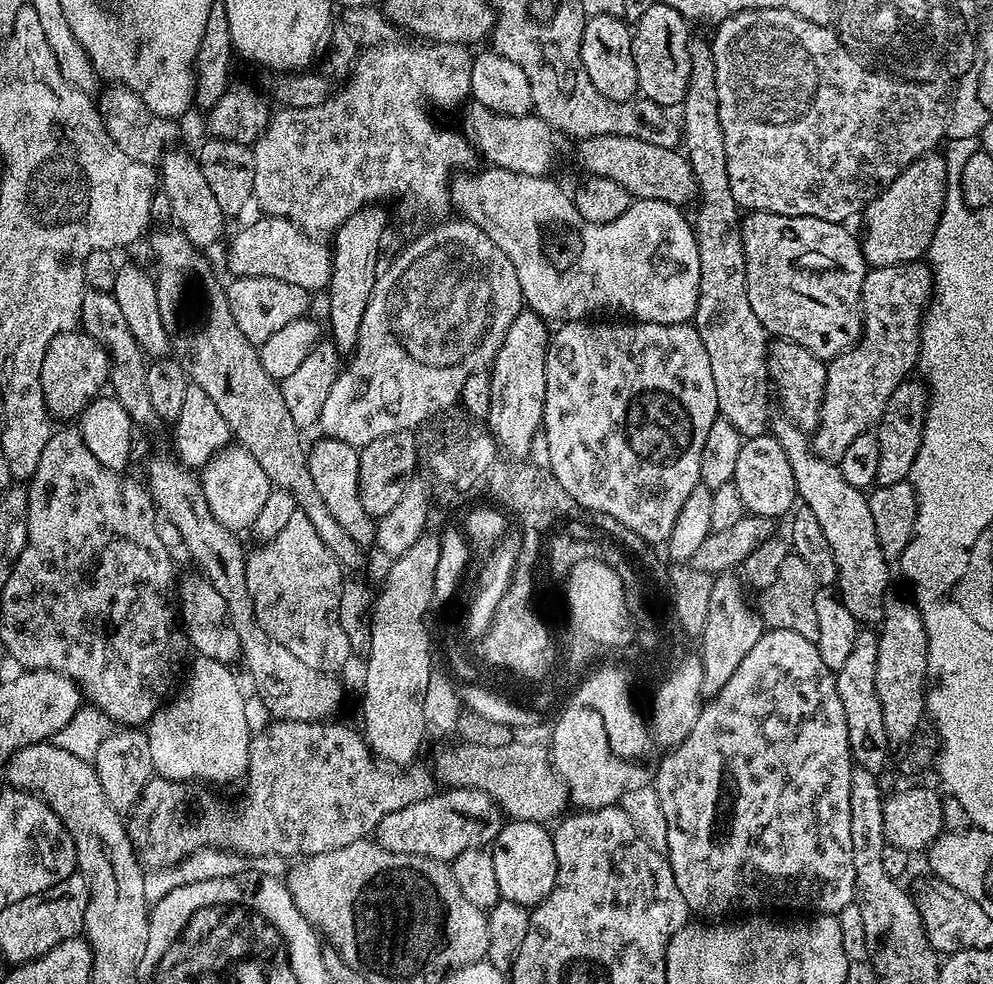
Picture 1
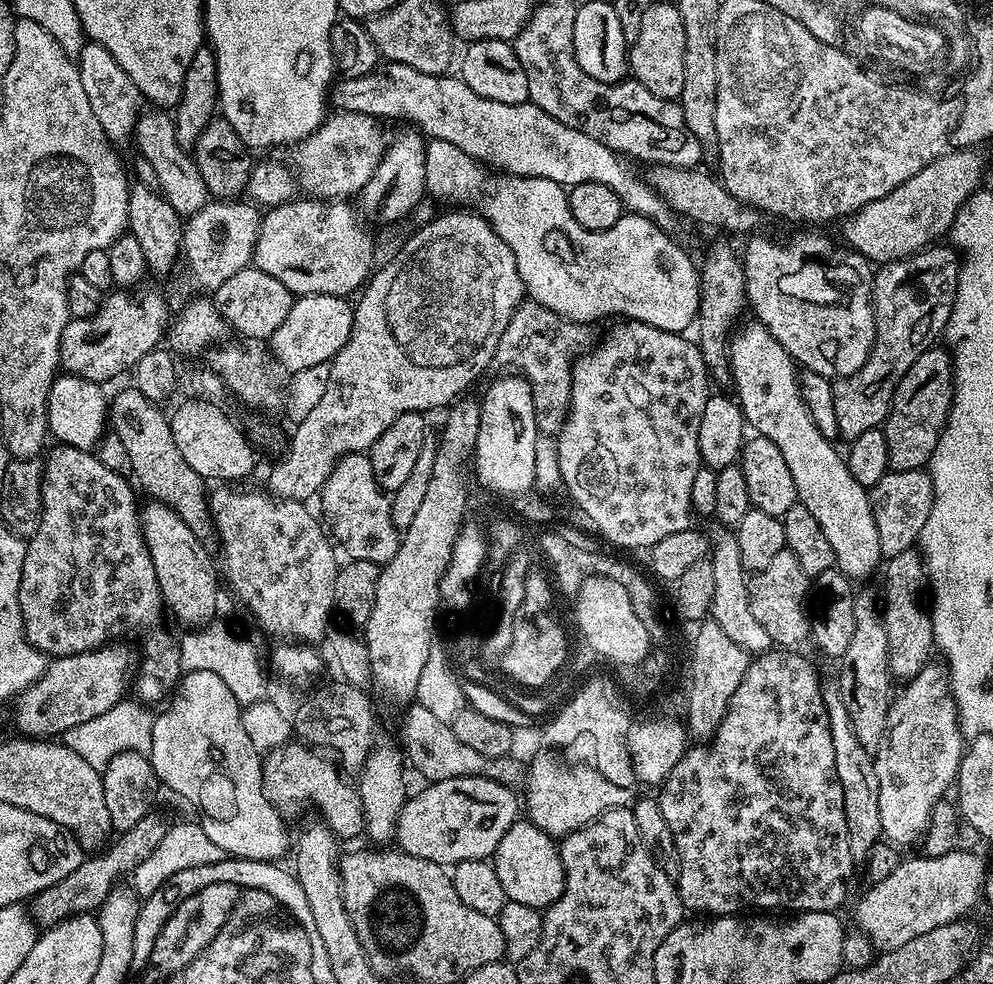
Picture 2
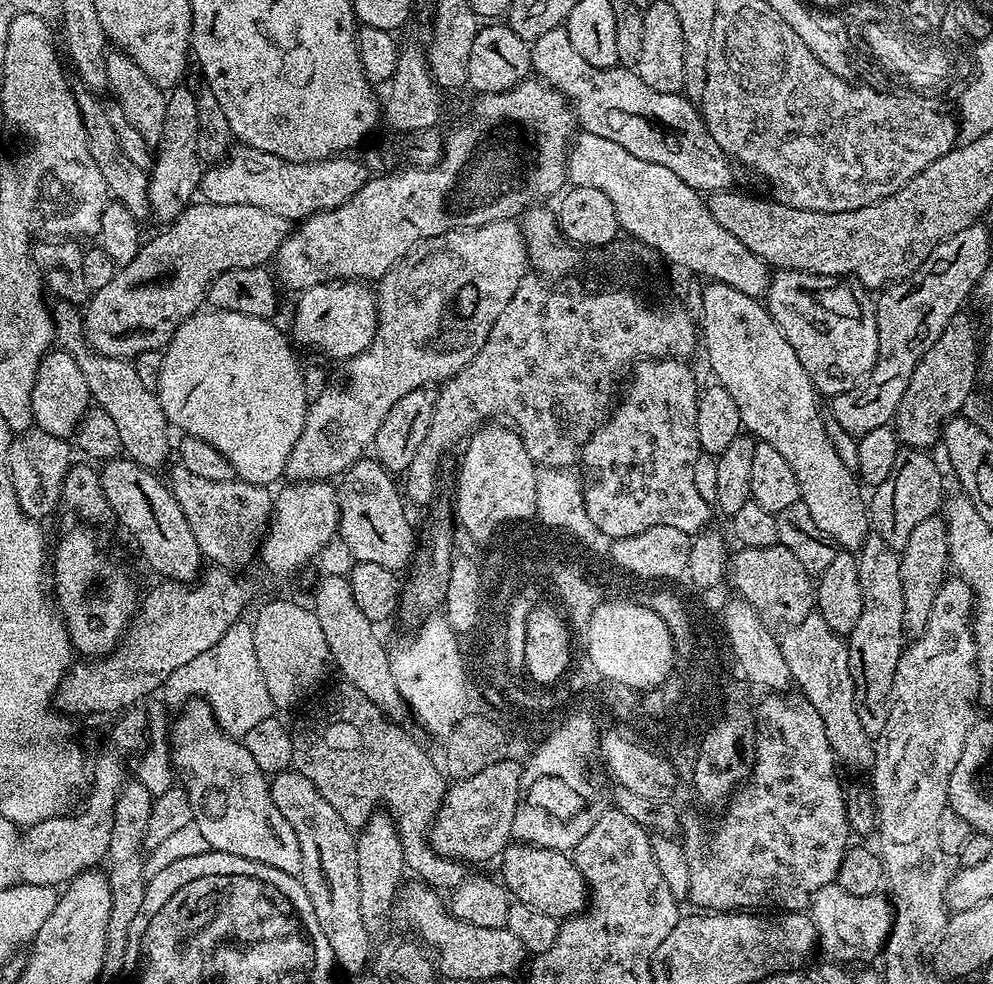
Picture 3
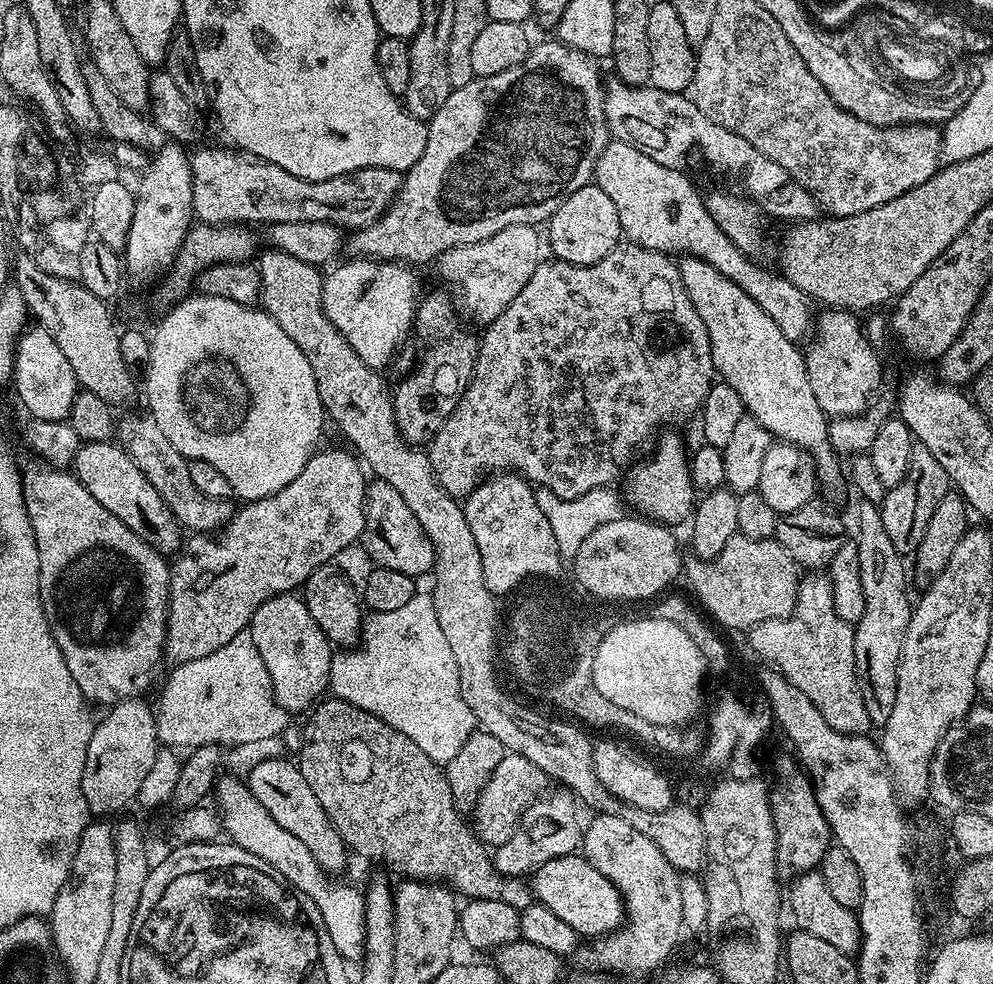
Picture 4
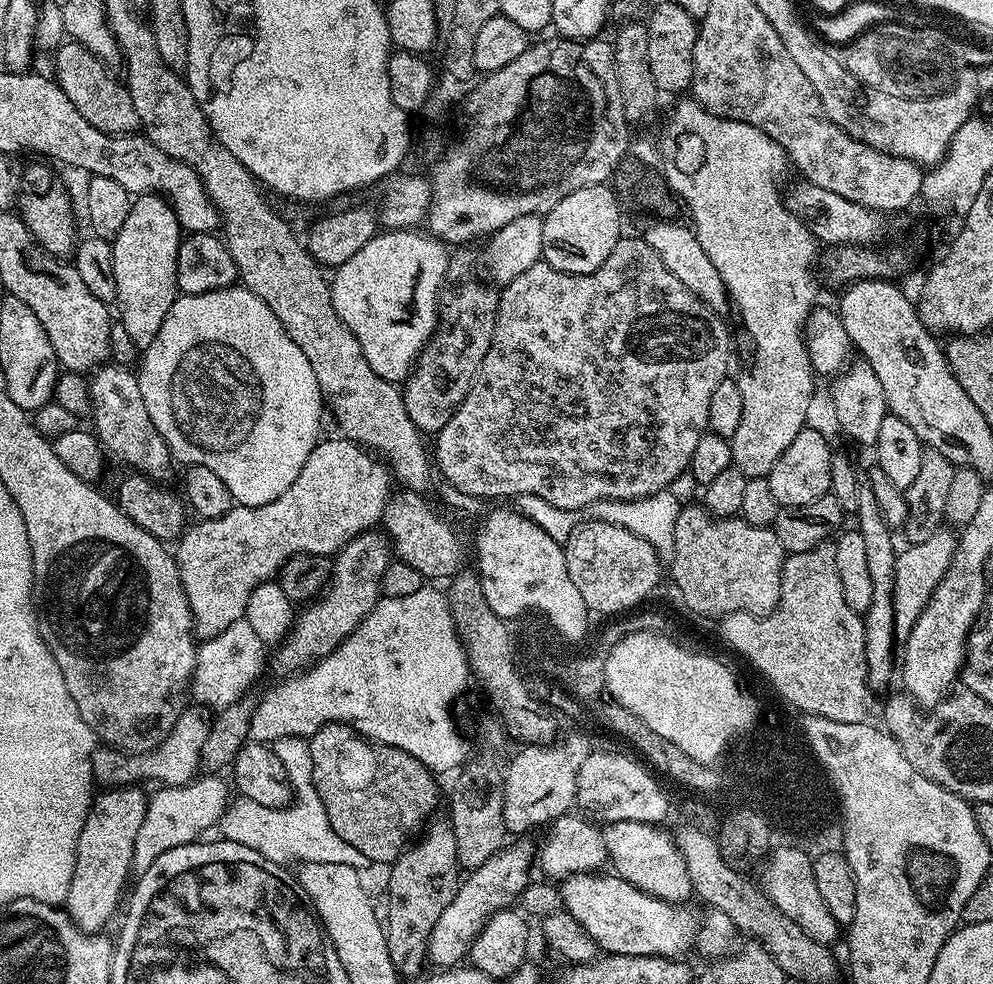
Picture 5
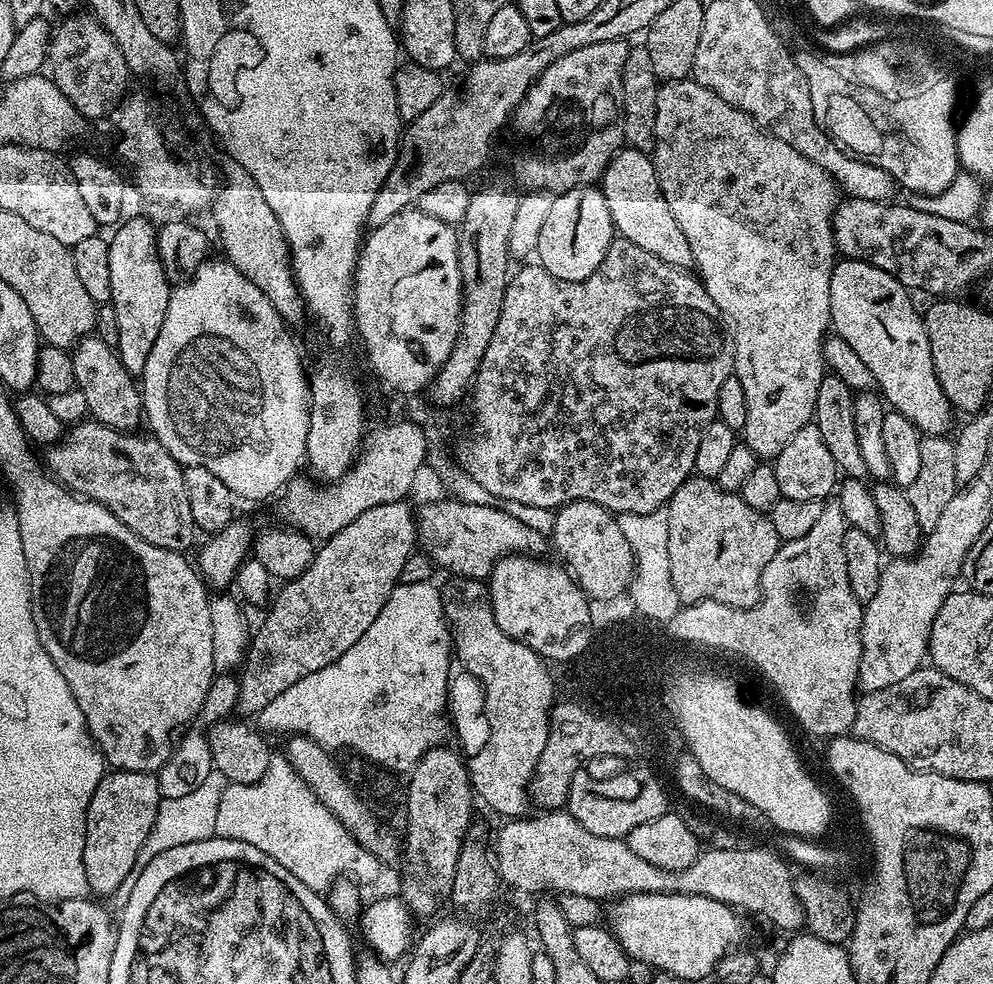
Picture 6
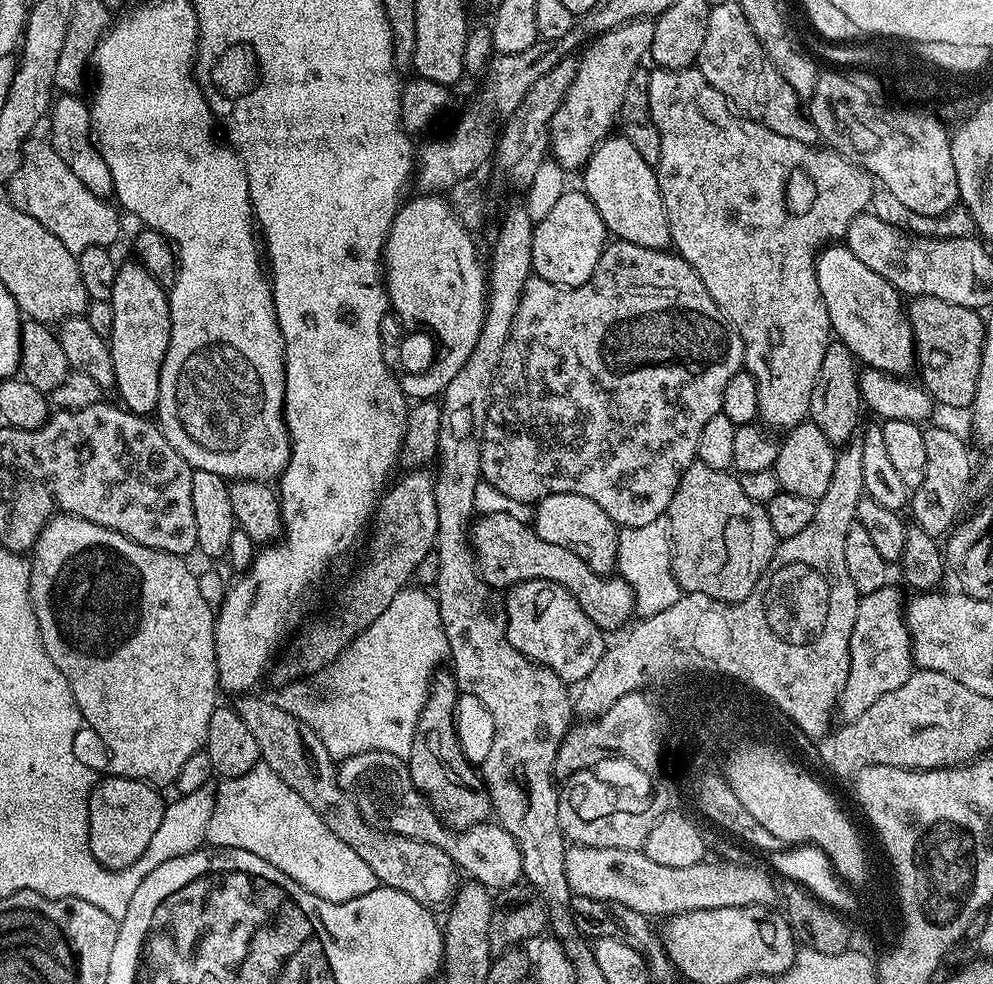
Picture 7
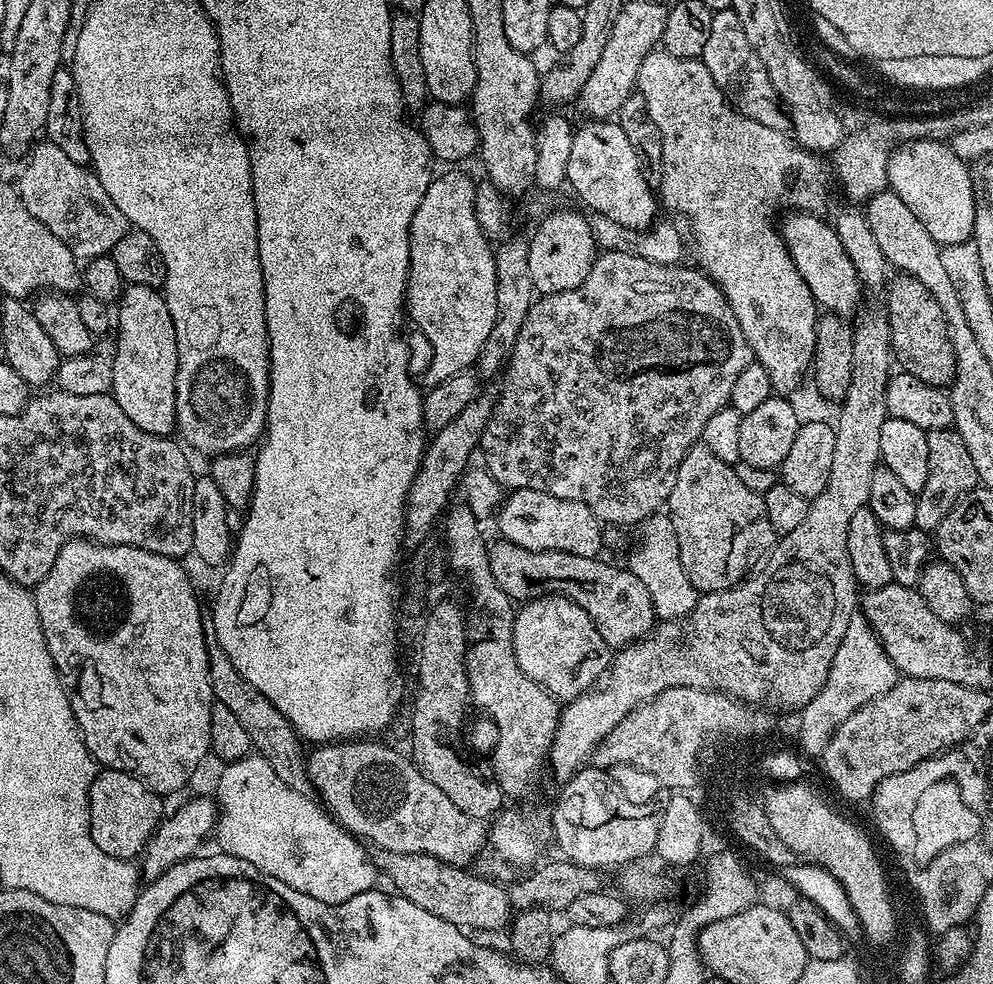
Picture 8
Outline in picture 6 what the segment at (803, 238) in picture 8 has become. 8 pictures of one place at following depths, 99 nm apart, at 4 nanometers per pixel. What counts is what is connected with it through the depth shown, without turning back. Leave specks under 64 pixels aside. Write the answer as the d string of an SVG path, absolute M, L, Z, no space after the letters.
M837 259L830 274L831 327L835 335L844 339L865 362L873 375L879 395L891 411L910 418L910 422L914 422L914 426L923 435L948 436L953 431L954 409L934 372L934 358L930 358L930 338L926 334L921 309L916 309L908 296L911 296L909 289L904 288L902 282L898 282L890 274L886 274L886 270L878 270L878 266L870 266L861 260Z

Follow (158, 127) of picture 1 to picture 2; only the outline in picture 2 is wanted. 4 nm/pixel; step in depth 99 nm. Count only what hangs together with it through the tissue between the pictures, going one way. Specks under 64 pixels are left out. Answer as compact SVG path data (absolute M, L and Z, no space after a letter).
M91 42L85 43L81 50L78 67L82 78L82 90L86 90L86 98L90 102L90 107L94 109L94 118L98 118L98 126L102 126L109 141L131 141L136 131L136 118L142 111L142 97L130 74L126 74L126 70L122 70L122 66L114 62L114 54L110 54L106 46Z

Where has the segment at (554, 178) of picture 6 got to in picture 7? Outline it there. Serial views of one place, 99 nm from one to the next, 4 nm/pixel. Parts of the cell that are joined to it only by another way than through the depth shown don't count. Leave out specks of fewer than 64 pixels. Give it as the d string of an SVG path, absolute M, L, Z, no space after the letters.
M651 19L631 20L629 24L599 33L593 40L596 41L583 49L584 57L579 57L574 82L548 124L551 159L565 170L583 169L597 146L607 140L617 127L622 97L626 94L626 85L630 83L630 74L643 65L640 63L648 56L650 42L654 42L654 23Z

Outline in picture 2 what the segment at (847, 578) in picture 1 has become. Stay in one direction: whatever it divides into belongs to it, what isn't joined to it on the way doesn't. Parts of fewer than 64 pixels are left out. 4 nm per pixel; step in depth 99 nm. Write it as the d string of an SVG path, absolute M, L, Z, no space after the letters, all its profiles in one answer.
M751 322L745 328L736 331L728 341L728 356L732 383L736 386L735 399L738 401L747 427L757 436L770 438L774 446L778 446L786 467L794 478L796 487L796 499L799 503L814 514L818 526L822 526L822 534L826 534L831 548L836 555L835 567L845 572L849 580L859 582L867 576L877 575L882 564L880 547L878 546L878 526L874 526L874 514L872 513L872 498L869 489L858 486L854 474L850 474L847 459L836 453L836 444L831 440L822 438L818 426L814 426L814 418L806 410L806 406L800 397L800 382L798 368L792 359L792 355L786 351L777 340L764 329L759 322Z

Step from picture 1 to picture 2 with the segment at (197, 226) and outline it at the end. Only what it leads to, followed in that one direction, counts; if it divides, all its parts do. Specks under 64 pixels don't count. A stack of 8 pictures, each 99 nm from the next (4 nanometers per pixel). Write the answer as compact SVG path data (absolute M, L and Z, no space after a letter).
M144 110L136 118L134 144L137 144L139 155L146 158L154 166L154 174L158 174L160 183L158 191L174 206L181 218L194 215L210 202L206 182L202 182L202 174L198 174L198 166L190 155L189 149L182 147L176 137L176 121L167 111Z

